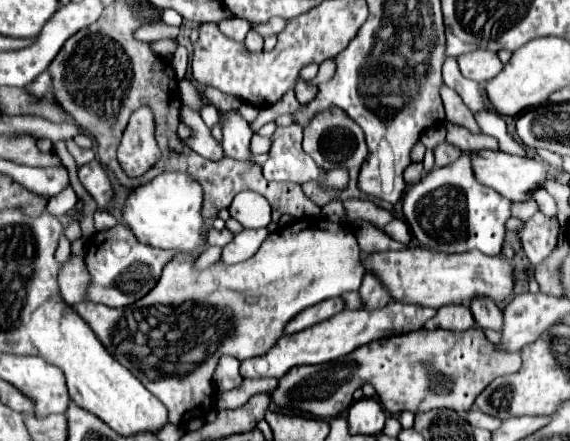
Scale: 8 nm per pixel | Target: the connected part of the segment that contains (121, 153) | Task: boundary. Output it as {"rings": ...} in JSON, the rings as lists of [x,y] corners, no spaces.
{"rings":[[[141,107],[131,115],[117,149],[117,159],[123,171],[131,177],[141,177],[161,159],[155,141],[155,117],[149,107]]]}

